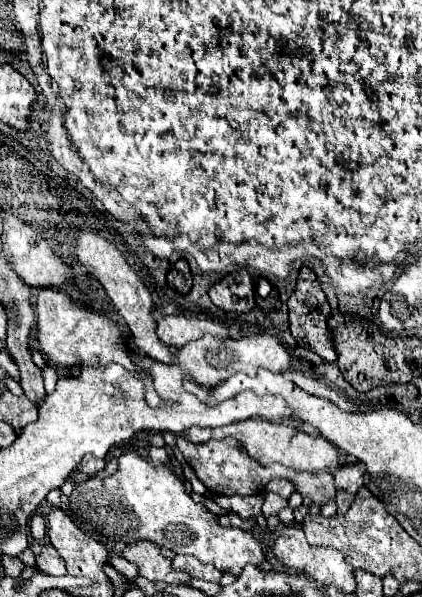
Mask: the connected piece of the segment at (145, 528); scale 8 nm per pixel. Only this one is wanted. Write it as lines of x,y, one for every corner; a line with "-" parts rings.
138,450
124,452
118,458
118,470
110,478
104,480
86,480
82,486
76,486
72,494
68,496
70,506
68,512
72,516
72,522
78,524
78,528
86,534
90,534
94,540
104,544
110,554
120,556
128,544
134,542
154,542
158,546
170,546
176,554
192,554
200,562
208,564
212,562
220,572
230,572
230,574
240,574
240,570
246,564
260,564
264,560
260,542
244,530
238,528
222,528
216,520
214,514
210,514
202,504
196,504
184,490
184,484
176,474
172,474
170,468
166,466
154,466
146,458
140,456

